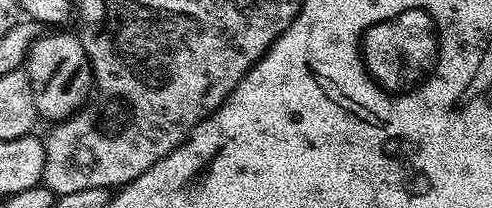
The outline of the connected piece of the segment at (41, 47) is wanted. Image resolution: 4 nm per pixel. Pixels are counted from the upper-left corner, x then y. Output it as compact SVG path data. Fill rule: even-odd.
M57 32L54 36L43 34L34 40L27 55L27 71L33 82L35 110L42 121L68 120L86 103L84 100L93 88L93 68L89 65L89 56L80 38L69 32Z

